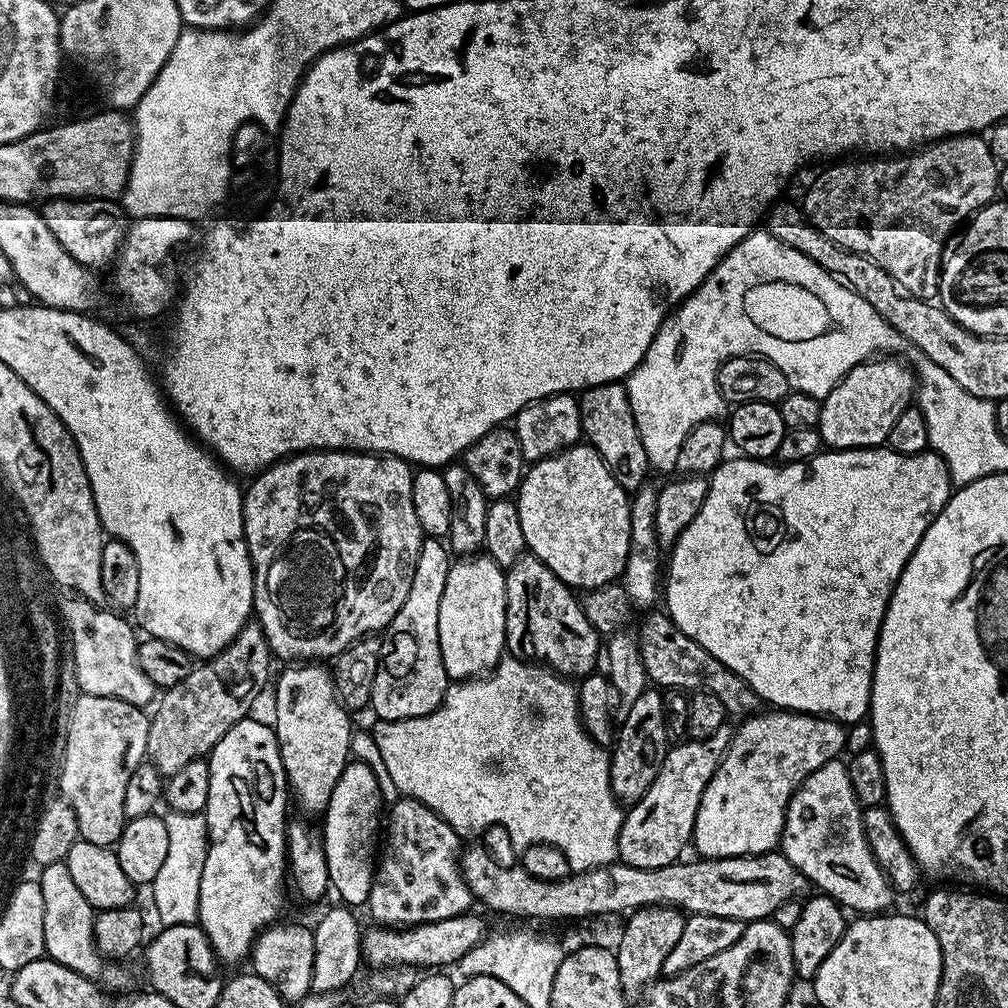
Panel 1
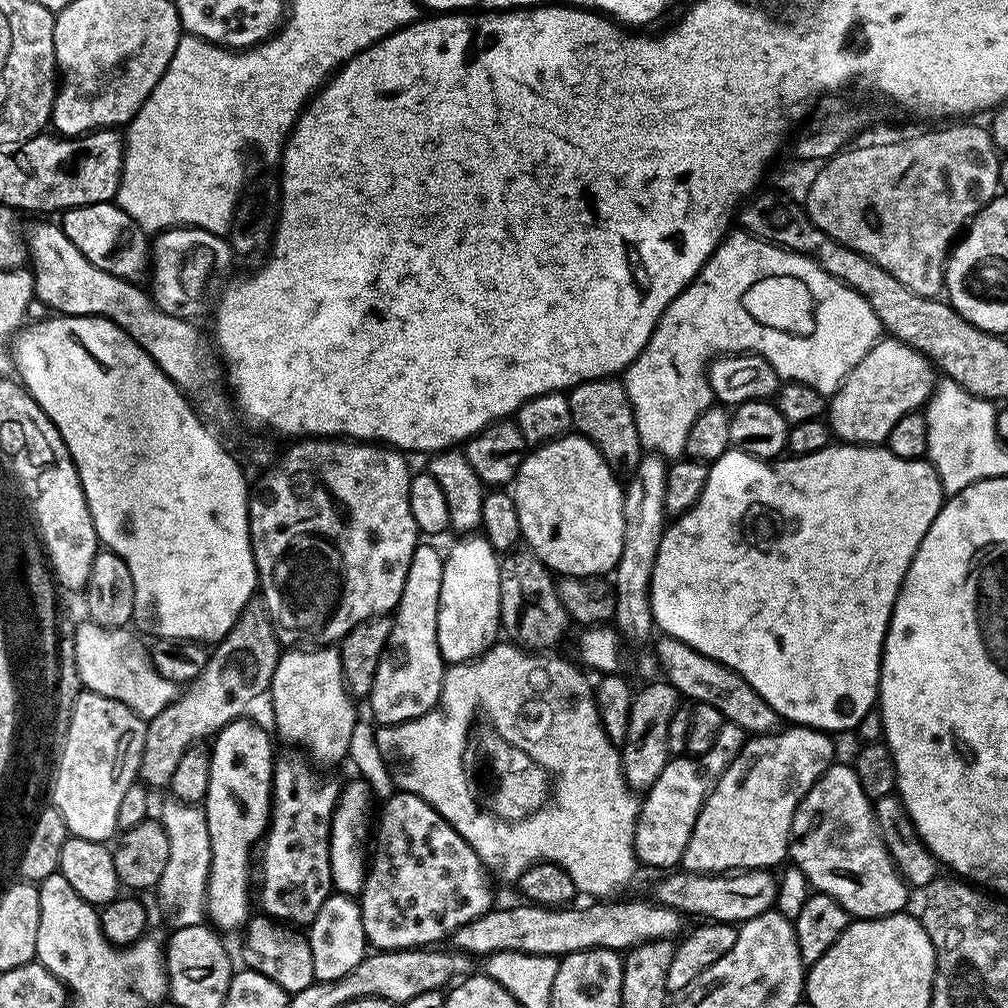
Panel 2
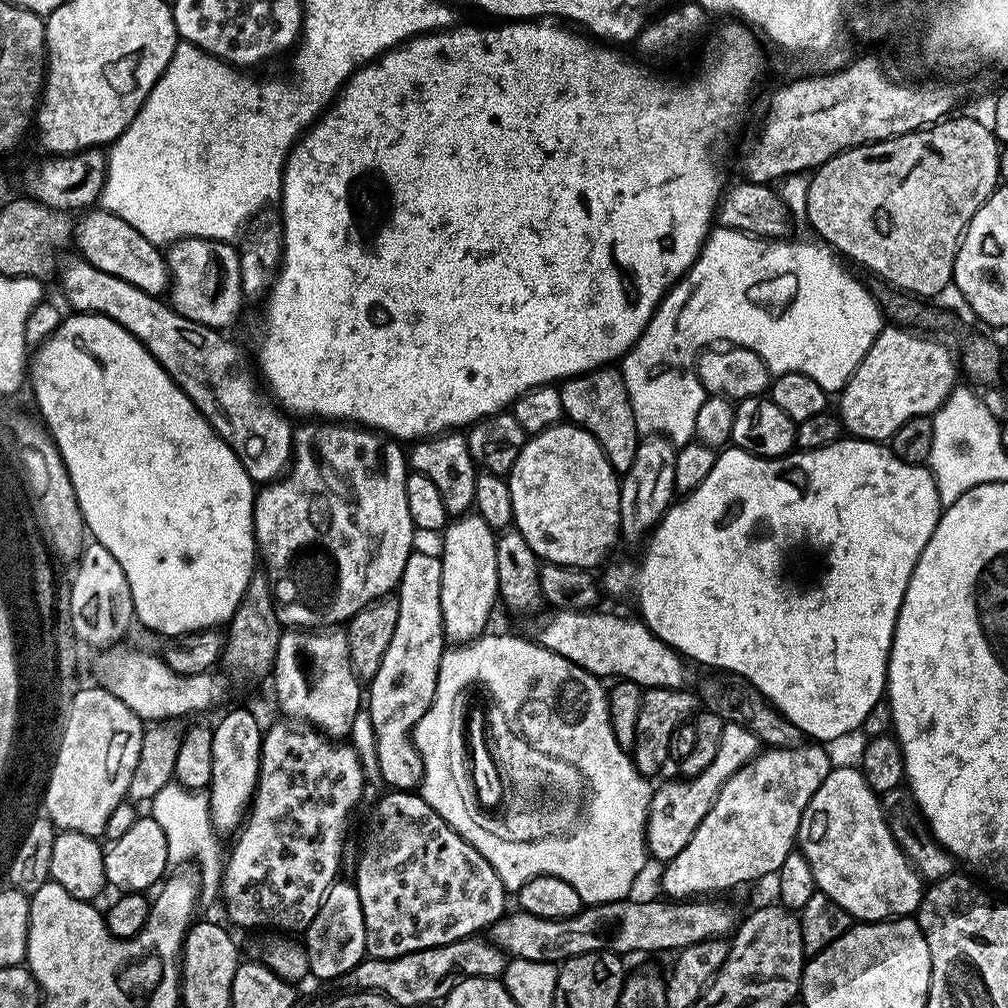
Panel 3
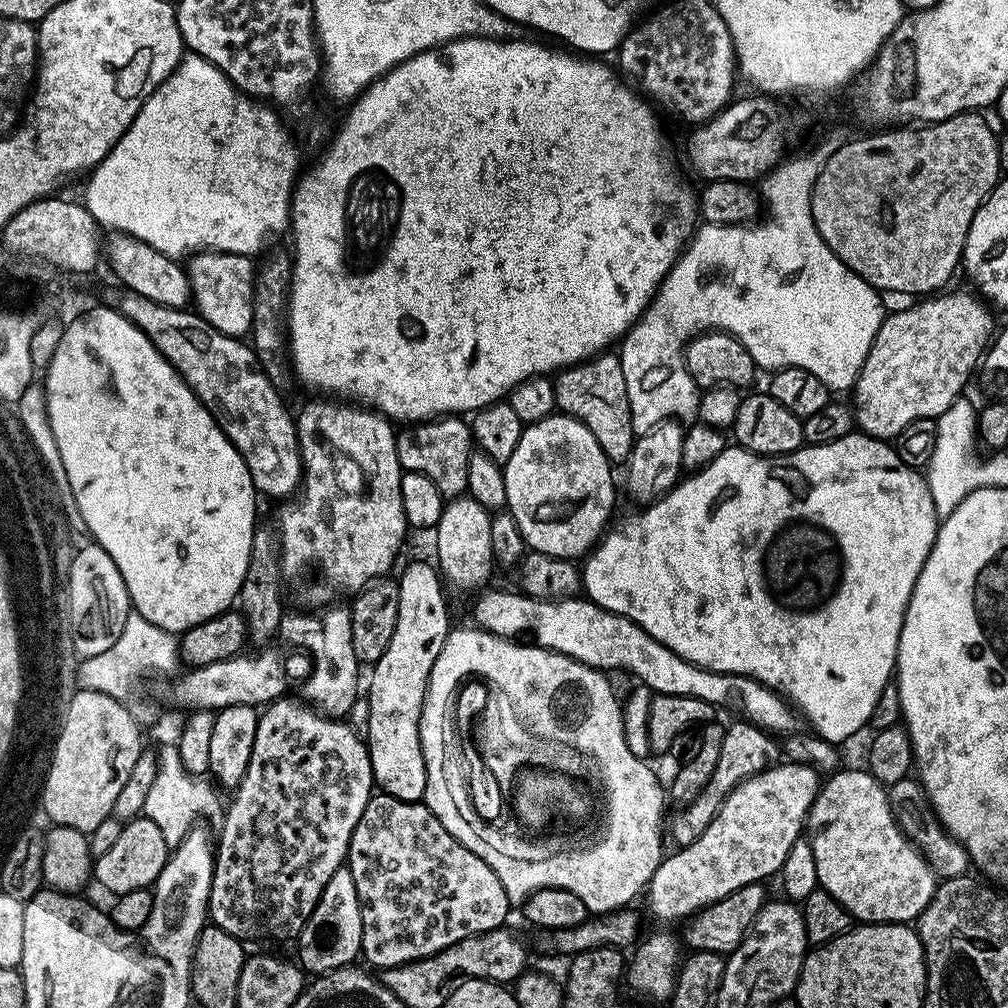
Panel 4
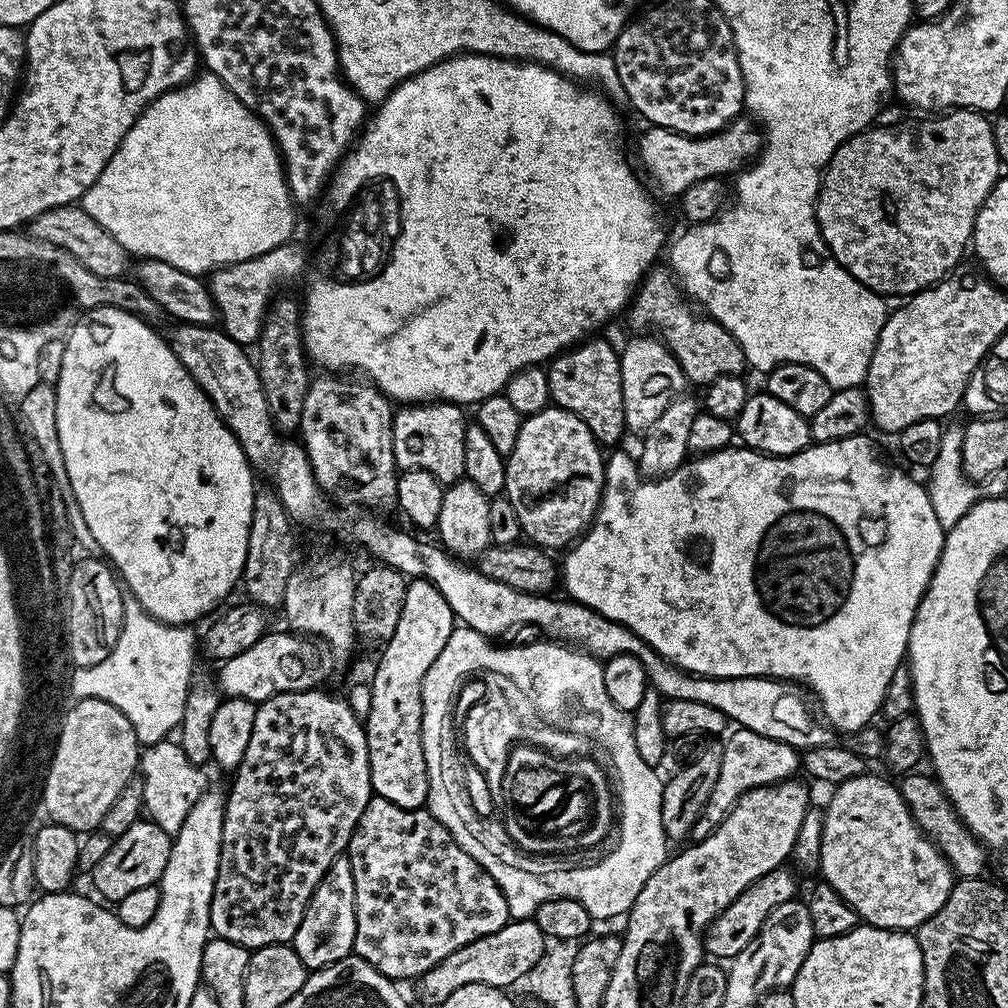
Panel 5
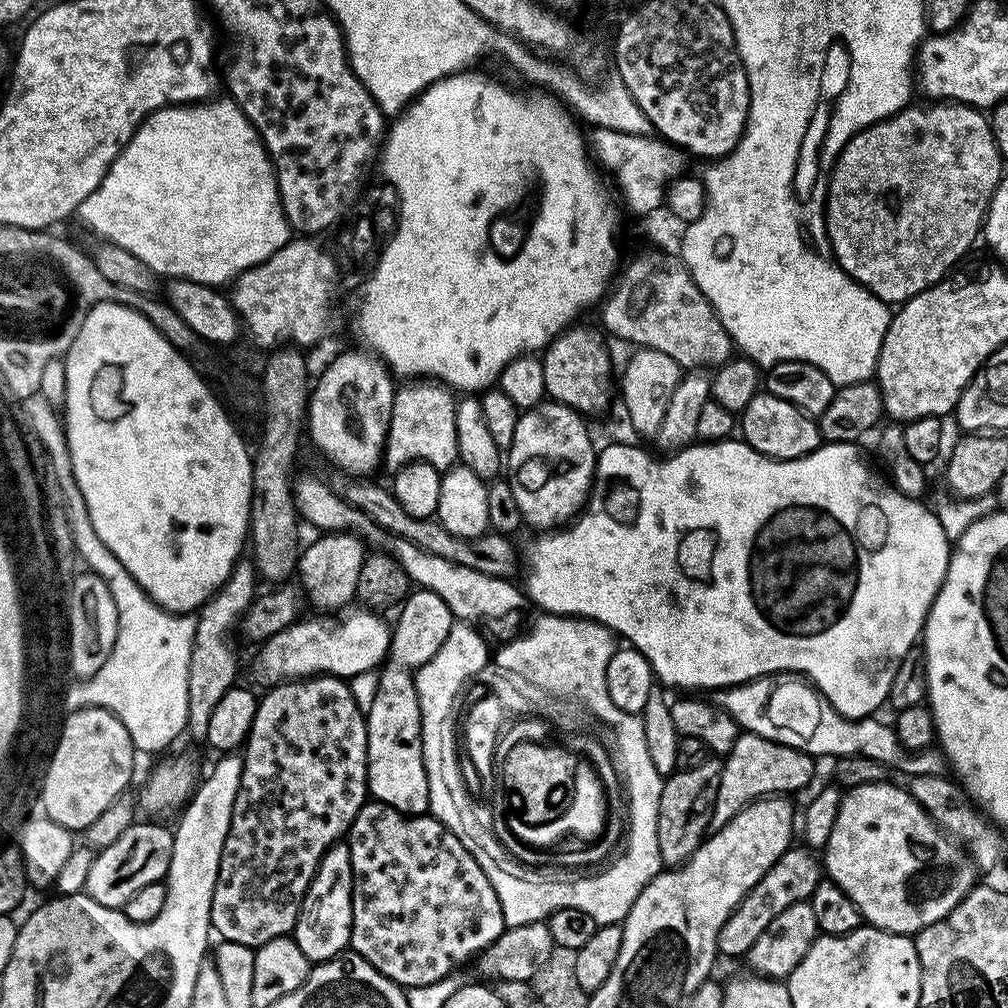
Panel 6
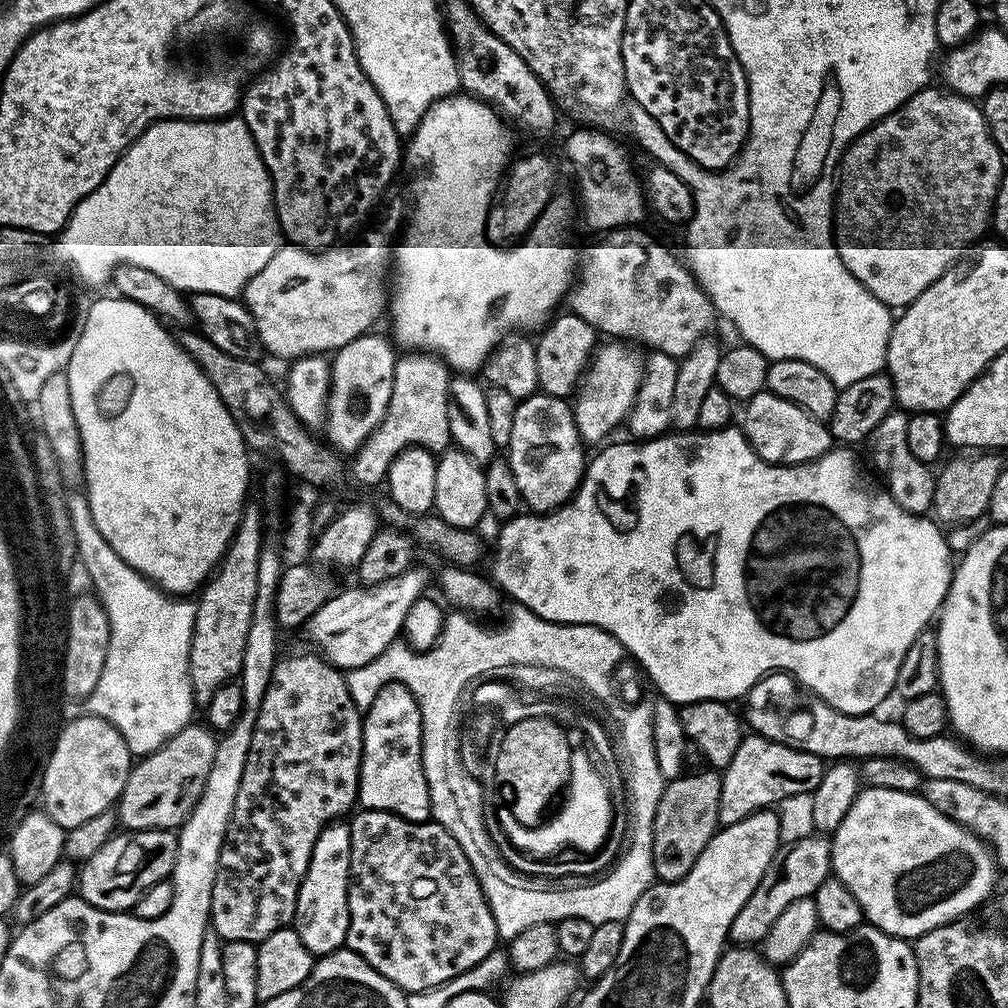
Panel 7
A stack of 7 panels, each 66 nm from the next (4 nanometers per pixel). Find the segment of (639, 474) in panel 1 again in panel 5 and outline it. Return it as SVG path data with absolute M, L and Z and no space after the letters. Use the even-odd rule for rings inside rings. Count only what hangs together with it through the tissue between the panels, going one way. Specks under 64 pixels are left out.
M589 338L553 356L547 365L550 382L551 403L558 408L573 412L594 434L601 446L616 444L626 436L628 423L622 394L622 374L620 373L621 353L608 340Z

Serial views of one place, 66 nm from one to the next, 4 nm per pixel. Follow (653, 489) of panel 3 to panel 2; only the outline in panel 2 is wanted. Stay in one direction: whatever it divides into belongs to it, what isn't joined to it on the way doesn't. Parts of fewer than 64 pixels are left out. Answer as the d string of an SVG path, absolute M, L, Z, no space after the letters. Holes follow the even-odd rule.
M646 454L623 485L626 530L622 538L622 558L618 558L618 566L614 573L616 594L614 627L627 643L629 640L632 644L640 644L654 632L650 586L654 562L658 558L658 546L662 542L666 527L664 503L668 466L669 461L665 457Z

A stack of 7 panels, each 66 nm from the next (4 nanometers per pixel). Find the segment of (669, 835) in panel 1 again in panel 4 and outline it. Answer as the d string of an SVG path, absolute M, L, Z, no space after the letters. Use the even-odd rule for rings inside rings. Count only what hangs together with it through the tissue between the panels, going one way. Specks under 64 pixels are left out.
M740 718L737 724L729 723L725 727L722 754L718 758L718 766L714 770L710 782L706 782L704 789L687 806L676 810L680 812L676 812L672 816L672 836L677 840L675 842L677 845L683 846L699 838L702 830L706 830L706 826L710 826L710 822L714 822L714 814L718 814L724 797L730 794L730 790L734 790L734 786L738 786L746 778L757 776L765 768L772 767L781 759L781 745L777 741L775 744L772 740L775 739L763 728L756 727L755 724L744 718Z

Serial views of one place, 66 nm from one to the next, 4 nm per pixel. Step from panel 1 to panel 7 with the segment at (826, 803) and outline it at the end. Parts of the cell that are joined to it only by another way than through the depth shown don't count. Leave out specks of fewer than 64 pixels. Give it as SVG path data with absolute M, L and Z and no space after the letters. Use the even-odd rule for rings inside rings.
M861 787L850 810L846 810L846 818L842 818L842 826L831 833L830 843L832 872L846 882L850 894L858 898L865 921L901 940L912 942L938 926L959 921L967 912L974 911L992 891L997 891L998 865L993 849L958 822L934 810L922 794Z

